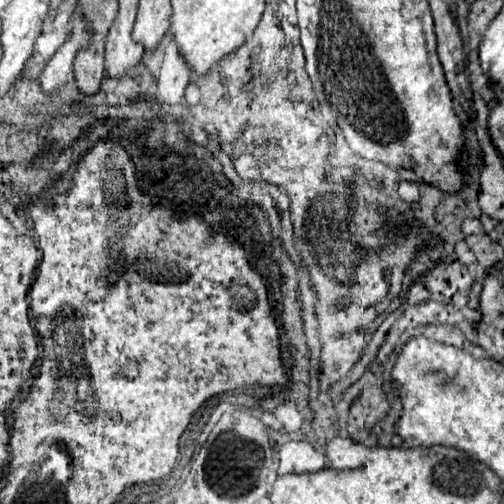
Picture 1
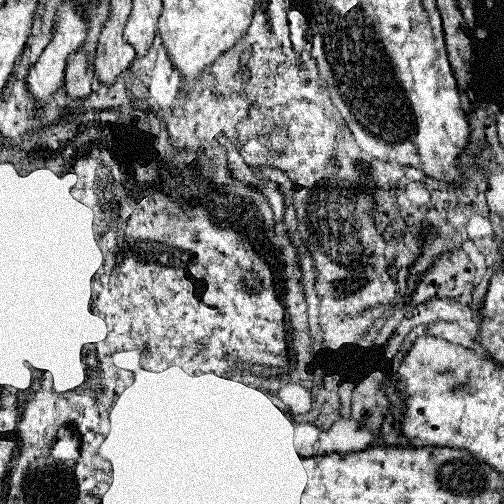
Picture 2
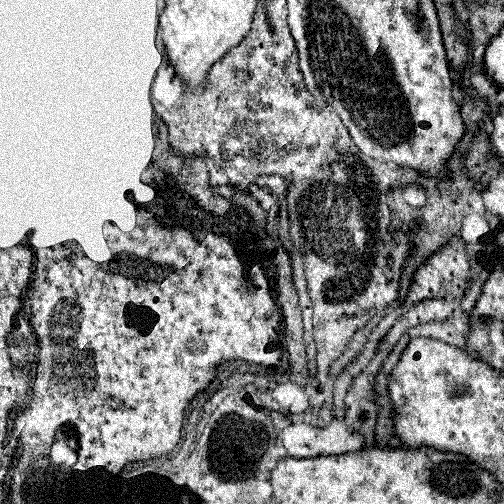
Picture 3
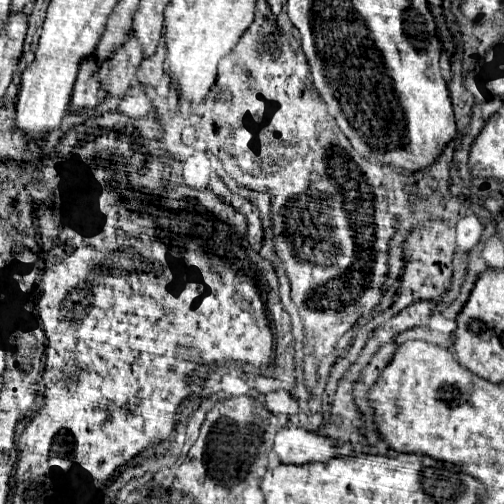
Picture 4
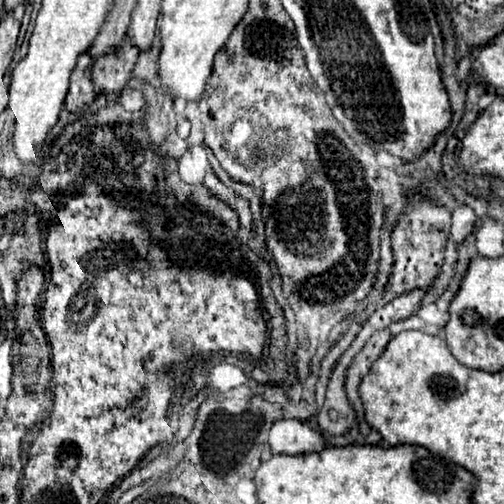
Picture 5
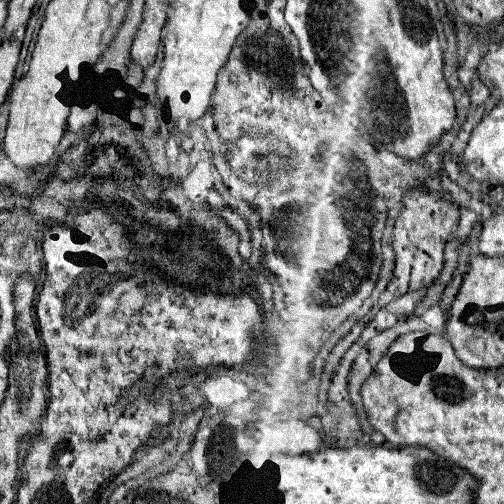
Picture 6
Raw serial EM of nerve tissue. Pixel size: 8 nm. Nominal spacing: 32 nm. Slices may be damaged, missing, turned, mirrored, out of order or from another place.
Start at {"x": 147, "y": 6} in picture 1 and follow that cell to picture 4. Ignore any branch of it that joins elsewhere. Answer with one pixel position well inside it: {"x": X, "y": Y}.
{"x": 148, "y": 27}

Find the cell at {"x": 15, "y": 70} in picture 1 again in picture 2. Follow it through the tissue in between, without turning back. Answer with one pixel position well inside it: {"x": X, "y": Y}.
{"x": 12, "y": 25}

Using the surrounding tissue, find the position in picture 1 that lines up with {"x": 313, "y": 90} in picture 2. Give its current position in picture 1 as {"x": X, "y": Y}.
{"x": 306, "y": 107}

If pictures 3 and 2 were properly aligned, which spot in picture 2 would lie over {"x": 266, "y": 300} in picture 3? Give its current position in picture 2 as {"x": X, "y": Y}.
{"x": 269, "y": 298}

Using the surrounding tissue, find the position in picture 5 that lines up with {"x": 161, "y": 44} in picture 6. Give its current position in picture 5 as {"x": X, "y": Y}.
{"x": 158, "y": 30}

